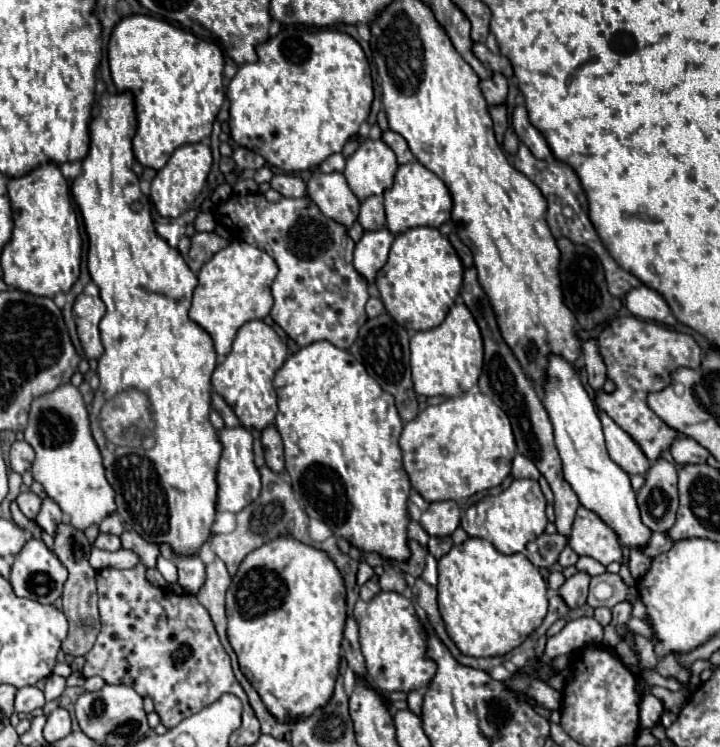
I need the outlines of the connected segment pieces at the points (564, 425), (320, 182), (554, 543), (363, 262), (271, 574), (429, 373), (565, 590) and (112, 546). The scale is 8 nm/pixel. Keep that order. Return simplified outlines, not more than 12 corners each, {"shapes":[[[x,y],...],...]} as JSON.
{"shapes":[[[549,358],[543,406],[581,506],[643,552],[629,474],[607,454],[595,402]],[[341,172],[313,174],[307,194],[327,218],[355,224],[361,202]],[[559,532],[529,542],[525,556],[537,568],[557,562],[567,538]],[[387,228],[357,242],[355,270],[375,286],[395,236]],[[279,536],[227,590],[279,722],[333,696],[347,618],[325,552]],[[463,302],[411,338],[421,396],[477,386],[483,338]],[[577,572],[561,588],[559,596],[569,608],[583,606],[591,576]],[[99,534],[93,546],[115,552],[121,548],[119,536]]]}

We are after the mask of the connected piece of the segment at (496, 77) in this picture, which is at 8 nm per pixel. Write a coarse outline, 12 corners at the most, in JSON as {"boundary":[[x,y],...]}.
{"boundary":[[501,72],[481,80],[487,104],[507,98],[507,78]]}

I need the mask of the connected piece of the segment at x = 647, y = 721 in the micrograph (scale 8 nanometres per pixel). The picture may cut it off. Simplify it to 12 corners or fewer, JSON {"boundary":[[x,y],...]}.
{"boundary":[[653,694],[641,700],[641,728],[651,728],[659,722],[663,706],[655,704]]}

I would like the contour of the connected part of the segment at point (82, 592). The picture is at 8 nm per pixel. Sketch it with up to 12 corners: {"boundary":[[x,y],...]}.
{"boundary":[[63,520],[55,554],[69,570],[63,614],[61,650],[85,656],[101,620],[91,544]]}

